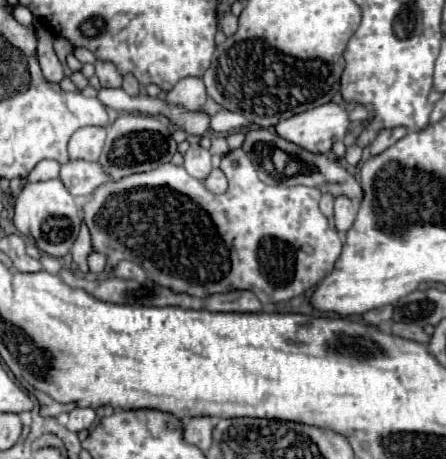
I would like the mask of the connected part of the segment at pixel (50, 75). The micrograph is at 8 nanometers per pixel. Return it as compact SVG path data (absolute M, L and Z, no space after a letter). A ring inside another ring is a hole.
M38 30L40 40L38 40L38 60L40 60L40 68L44 72L44 78L48 82L60 82L64 78L64 70L62 70L62 62L58 60L58 56L52 50L52 36L44 30Z

